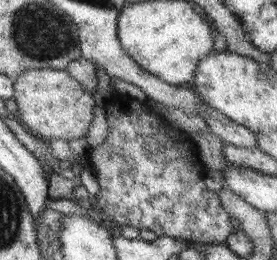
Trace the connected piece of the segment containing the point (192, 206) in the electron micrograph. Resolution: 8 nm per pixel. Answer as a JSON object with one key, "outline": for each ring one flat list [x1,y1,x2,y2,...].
{"outline":[[115,93,102,106,106,110,108,134,101,145,90,150,88,167,100,185,96,201,111,220,120,226,146,228,158,236,201,244,224,244,231,234,240,231,239,222,223,209,218,193,203,182,206,169,197,157,193,136,173,127,151,105,127,94]]}

